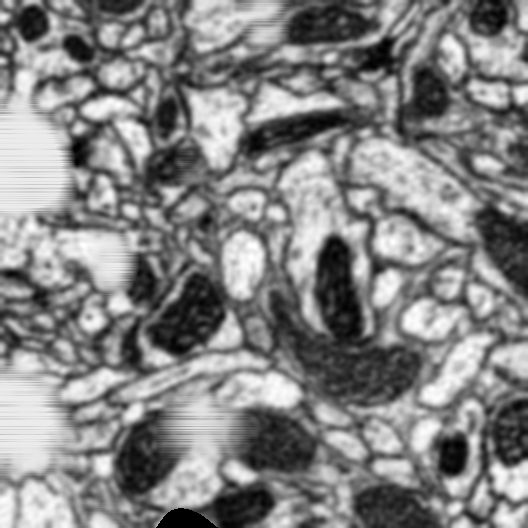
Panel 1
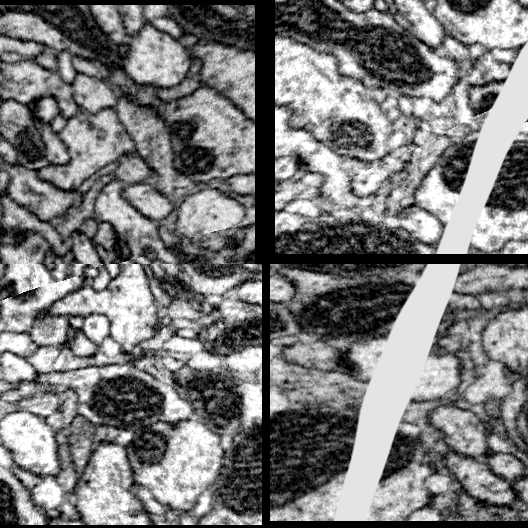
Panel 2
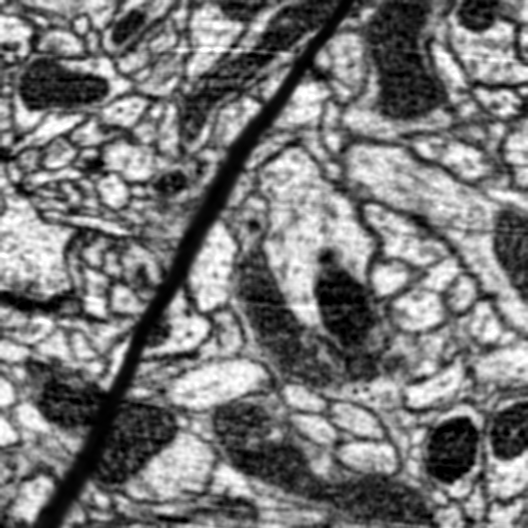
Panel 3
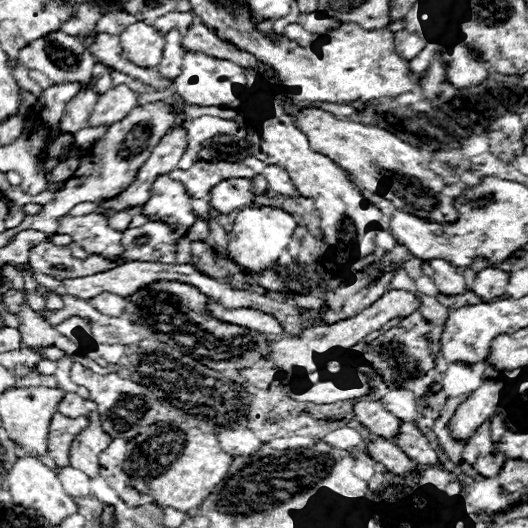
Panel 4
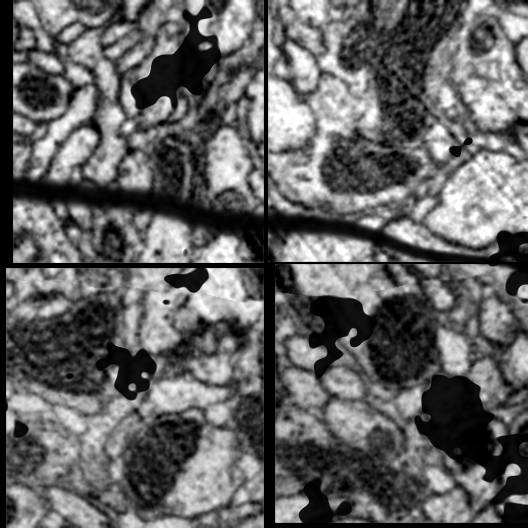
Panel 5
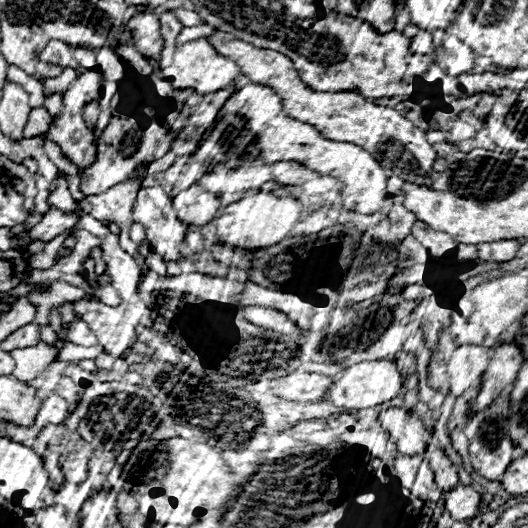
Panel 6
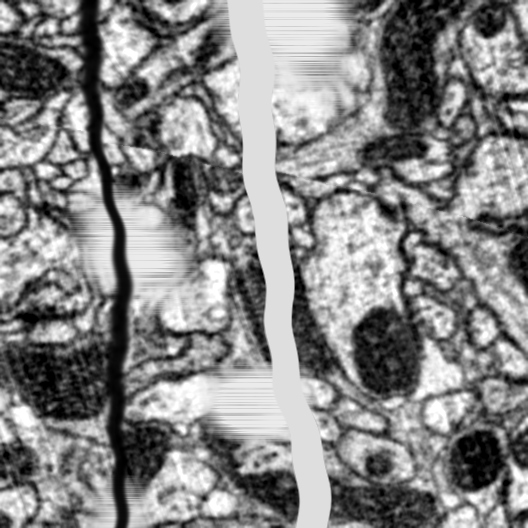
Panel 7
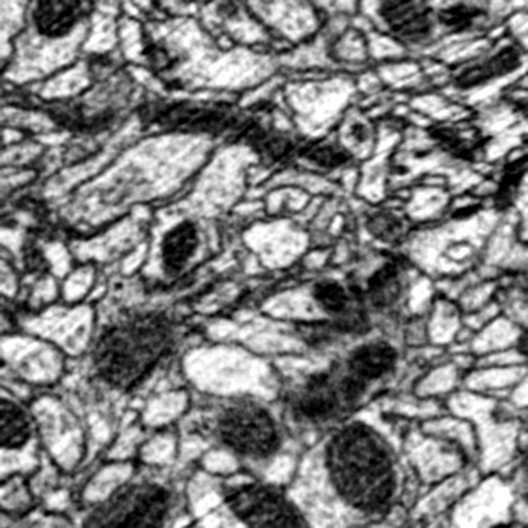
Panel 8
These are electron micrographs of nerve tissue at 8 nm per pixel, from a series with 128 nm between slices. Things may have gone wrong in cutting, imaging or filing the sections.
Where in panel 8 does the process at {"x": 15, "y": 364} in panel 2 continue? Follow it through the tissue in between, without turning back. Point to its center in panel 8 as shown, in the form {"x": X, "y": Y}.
{"x": 495, "y": 438}

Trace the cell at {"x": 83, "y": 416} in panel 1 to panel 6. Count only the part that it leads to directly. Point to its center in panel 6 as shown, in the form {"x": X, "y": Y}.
{"x": 48, "y": 445}

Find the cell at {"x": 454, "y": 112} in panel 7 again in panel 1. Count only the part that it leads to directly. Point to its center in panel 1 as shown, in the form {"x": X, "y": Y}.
{"x": 451, "y": 56}

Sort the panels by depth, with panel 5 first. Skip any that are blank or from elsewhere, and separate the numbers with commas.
5, 7, 3, 1, 8, 4, 6, 2

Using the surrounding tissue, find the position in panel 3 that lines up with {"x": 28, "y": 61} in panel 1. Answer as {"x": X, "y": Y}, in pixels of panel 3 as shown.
{"x": 38, "y": 103}

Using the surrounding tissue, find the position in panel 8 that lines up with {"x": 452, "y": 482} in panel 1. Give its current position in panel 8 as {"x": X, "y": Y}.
{"x": 76, "y": 476}

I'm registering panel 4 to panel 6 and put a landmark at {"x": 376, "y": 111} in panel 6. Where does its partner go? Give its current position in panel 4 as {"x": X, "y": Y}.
{"x": 363, "y": 122}

